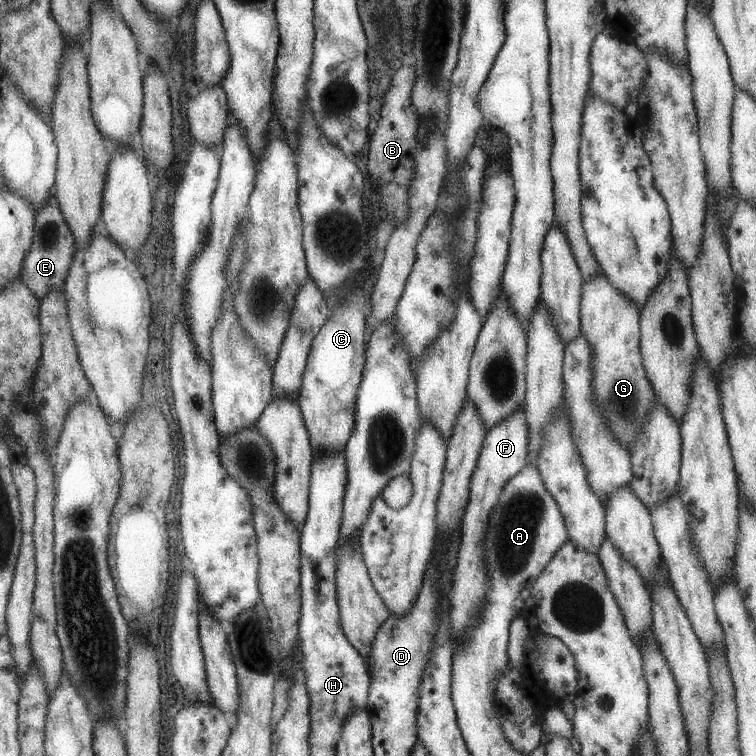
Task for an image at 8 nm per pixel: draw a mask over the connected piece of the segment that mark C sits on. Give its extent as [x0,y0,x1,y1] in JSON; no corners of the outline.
[296,289,367,455]

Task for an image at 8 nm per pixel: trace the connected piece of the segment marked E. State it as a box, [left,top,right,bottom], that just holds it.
[20,196,75,301]

